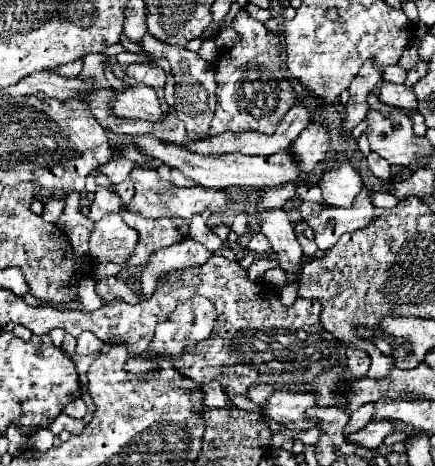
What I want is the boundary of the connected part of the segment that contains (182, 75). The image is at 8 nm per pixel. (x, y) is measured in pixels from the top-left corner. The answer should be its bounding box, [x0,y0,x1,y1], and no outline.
[142,34,216,136]

